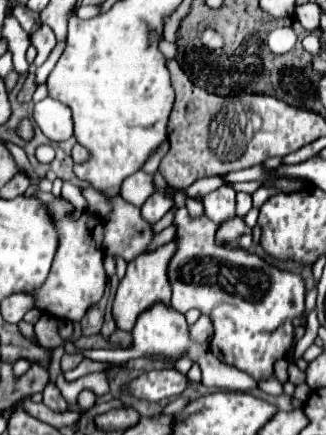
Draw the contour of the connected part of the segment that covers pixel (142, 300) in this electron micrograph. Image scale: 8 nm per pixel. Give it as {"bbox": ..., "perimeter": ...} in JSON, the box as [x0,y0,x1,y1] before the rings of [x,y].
{"bbox":[114,241,178,331],"perimeter":[[[170,241],[166,245],[162,245],[162,249],[154,249],[150,253],[140,253],[136,259],[128,261],[128,269],[124,279],[120,281],[116,299],[114,299],[114,319],[116,319],[116,327],[124,329],[124,331],[132,331],[136,317],[146,311],[148,307],[152,307],[158,301],[164,301],[166,305],[170,303],[170,281],[168,281],[168,265],[170,265],[170,257],[174,255],[178,247],[178,241]]]}

